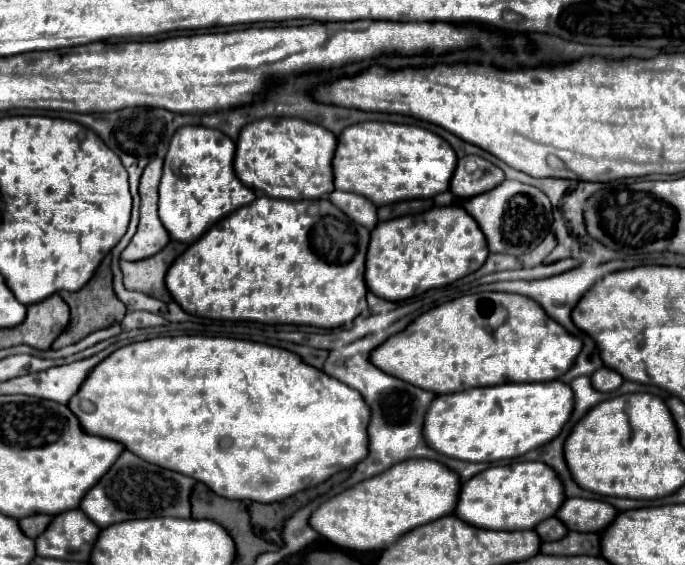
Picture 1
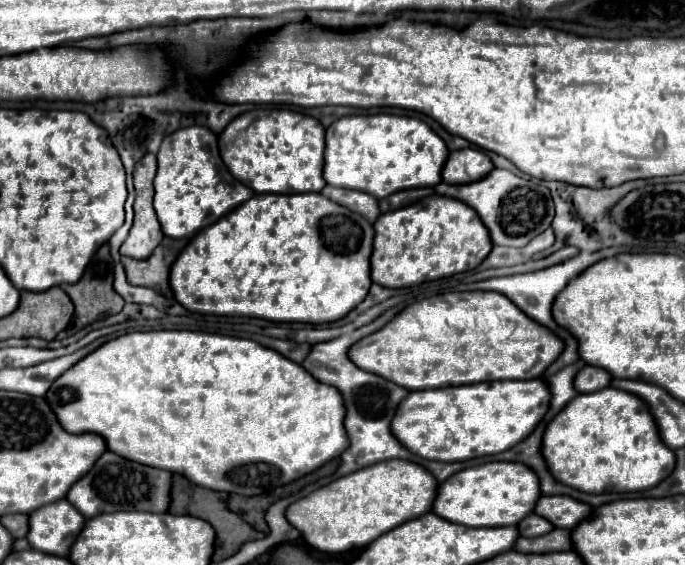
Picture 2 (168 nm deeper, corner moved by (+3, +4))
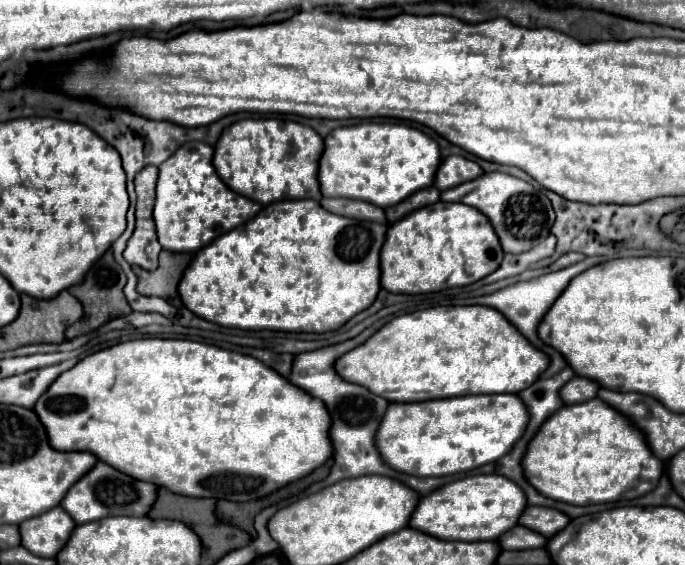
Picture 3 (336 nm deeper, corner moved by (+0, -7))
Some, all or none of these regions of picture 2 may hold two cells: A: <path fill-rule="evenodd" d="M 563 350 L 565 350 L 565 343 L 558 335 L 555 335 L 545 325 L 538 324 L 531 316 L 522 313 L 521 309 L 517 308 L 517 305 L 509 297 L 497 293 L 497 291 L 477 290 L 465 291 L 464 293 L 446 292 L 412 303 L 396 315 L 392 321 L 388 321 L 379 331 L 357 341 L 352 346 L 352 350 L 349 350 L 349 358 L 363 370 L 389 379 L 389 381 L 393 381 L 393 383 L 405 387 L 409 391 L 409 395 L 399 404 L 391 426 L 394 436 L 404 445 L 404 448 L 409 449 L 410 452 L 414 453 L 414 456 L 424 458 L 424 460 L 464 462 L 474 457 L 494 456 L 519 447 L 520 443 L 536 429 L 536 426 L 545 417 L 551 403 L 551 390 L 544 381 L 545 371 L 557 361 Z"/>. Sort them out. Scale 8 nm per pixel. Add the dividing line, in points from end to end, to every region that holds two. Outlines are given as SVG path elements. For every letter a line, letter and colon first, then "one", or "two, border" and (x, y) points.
A: two, border (543, 378), (486, 380), (460, 385), (411, 390), (409, 392)

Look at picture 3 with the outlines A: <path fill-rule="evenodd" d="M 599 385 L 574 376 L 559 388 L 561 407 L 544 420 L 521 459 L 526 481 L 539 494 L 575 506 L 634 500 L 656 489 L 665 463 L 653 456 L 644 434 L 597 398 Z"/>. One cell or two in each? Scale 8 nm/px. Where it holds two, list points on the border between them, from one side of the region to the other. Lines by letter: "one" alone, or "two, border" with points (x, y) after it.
A: two, border (596, 397), (578, 403), (563, 405)

